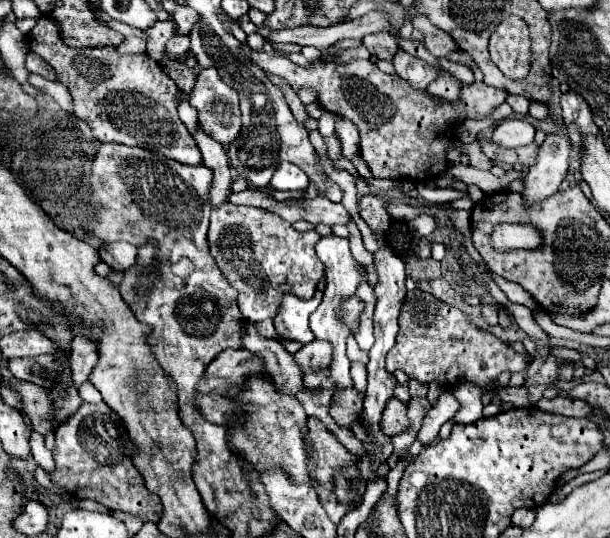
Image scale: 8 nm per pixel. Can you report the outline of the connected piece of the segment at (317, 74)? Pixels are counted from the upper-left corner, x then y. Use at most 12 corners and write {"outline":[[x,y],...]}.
{"outline":[[252,52],[296,92],[360,130],[374,178],[444,176],[456,122],[482,120],[506,90],[462,84],[438,104],[370,60]]}

